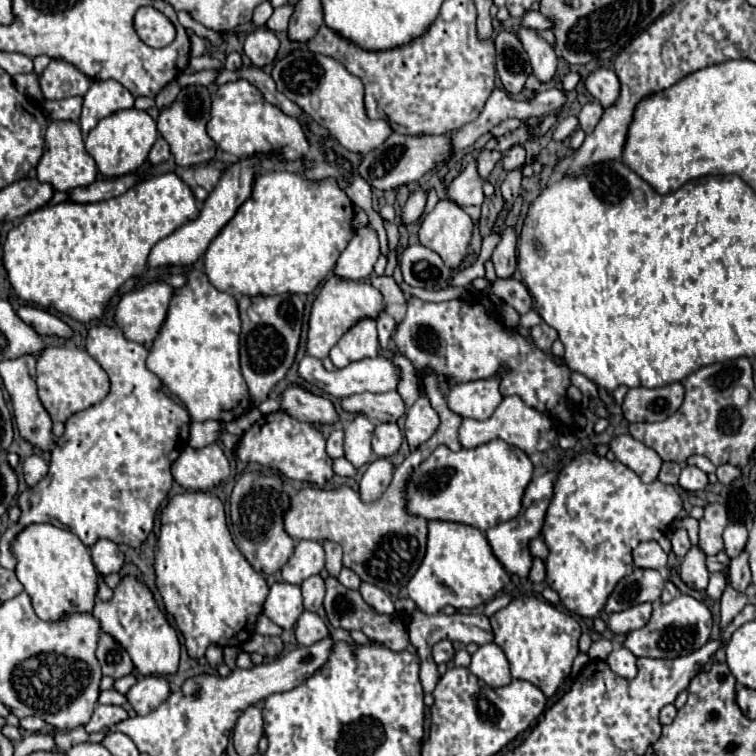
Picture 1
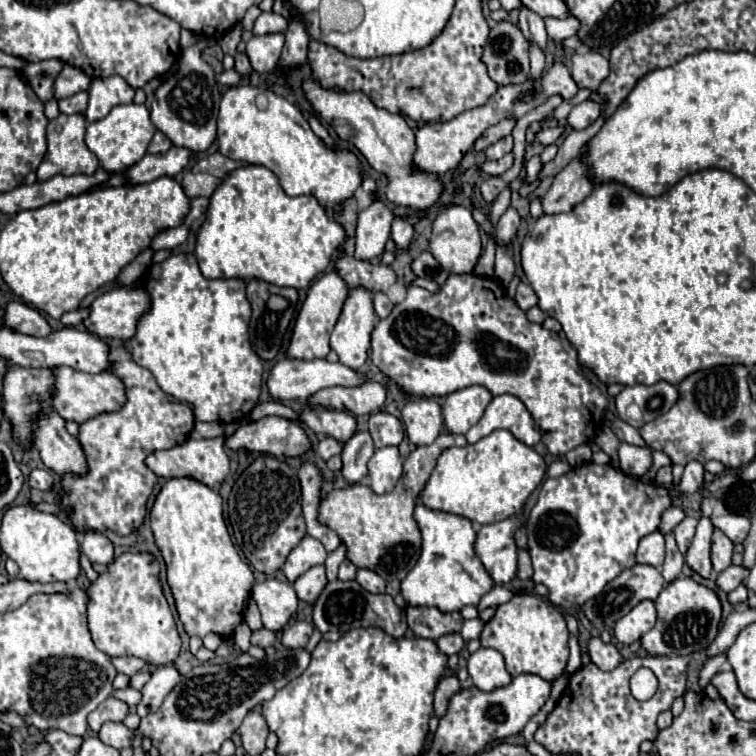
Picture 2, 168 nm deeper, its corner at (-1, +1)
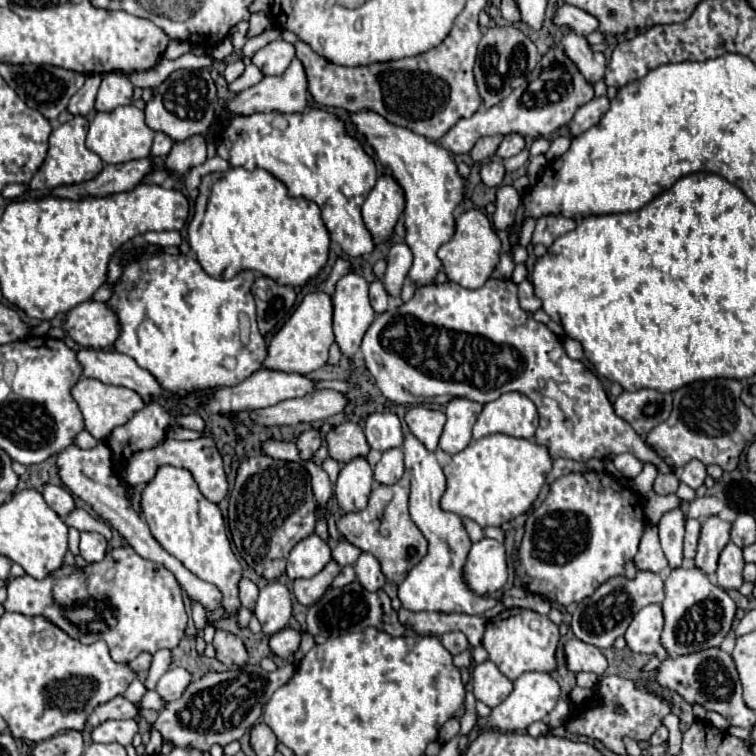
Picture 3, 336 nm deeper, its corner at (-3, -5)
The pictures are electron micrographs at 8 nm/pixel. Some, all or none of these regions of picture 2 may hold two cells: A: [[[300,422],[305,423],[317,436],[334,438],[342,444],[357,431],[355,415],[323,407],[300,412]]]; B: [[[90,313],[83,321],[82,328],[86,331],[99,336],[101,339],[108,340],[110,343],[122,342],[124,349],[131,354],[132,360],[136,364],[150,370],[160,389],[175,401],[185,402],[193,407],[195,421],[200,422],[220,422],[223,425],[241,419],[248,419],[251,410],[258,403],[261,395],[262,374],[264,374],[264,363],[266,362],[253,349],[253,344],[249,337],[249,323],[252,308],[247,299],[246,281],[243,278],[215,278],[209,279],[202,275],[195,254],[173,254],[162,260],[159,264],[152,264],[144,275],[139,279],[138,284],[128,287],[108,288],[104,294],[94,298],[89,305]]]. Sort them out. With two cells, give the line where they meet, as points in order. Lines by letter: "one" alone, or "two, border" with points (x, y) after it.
A: one
B: two, border (137, 285), (147, 295), (147, 309), (137, 319), (133, 334), (122, 342)

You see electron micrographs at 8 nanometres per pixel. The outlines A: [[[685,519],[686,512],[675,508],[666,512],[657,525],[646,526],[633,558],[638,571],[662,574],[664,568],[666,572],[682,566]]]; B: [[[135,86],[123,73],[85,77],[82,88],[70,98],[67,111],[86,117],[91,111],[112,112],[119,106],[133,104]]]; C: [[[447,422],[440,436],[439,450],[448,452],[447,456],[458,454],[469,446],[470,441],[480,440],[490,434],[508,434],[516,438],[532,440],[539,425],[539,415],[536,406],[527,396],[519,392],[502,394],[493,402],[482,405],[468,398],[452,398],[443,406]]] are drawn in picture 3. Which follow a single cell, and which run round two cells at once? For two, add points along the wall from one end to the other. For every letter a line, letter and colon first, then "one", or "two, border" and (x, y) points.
A: two, border (657, 525), (659, 544), (667, 560), (668, 569)
B: two, border (103, 75), (95, 96), (94, 109)
C: two, border (484, 405), (473, 424), (471, 431), (472, 440)

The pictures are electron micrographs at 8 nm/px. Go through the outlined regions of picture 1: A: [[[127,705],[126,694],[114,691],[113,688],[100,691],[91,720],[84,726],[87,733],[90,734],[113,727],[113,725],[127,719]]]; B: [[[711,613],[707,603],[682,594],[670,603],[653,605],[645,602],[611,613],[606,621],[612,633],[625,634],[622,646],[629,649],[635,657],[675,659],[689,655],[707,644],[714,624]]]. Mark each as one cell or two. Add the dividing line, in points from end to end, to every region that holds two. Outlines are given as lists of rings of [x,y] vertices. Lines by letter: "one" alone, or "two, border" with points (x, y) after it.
A: two, border (97, 704), (116, 704), (126, 707)
B: two, border (653, 605), (647, 621), (639, 628), (629, 630), (625, 634)

